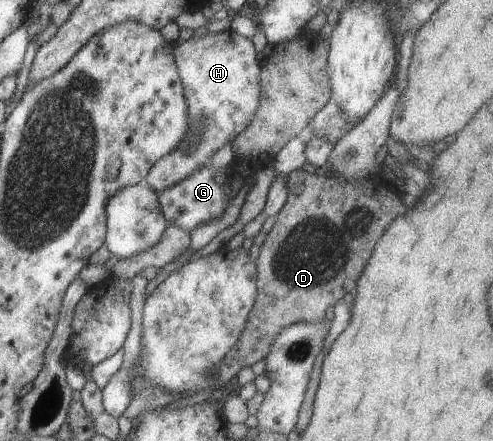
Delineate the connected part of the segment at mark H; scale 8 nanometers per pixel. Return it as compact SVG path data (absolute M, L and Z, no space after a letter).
M231 29L216 33L200 32L187 40L177 41L173 47L173 56L186 98L188 127L182 141L150 168L144 183L152 186L156 192L175 186L192 172L200 169L224 145L232 143L233 139L245 130L254 119L260 105L261 64L256 55L252 40Z

